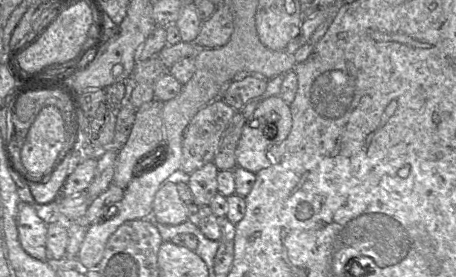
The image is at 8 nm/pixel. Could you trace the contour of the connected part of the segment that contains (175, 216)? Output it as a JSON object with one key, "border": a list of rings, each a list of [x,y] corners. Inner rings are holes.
{"border":[[[168,179],[159,188],[151,218],[155,223],[165,225],[178,225],[188,220],[187,209],[177,189],[177,179]]]}

